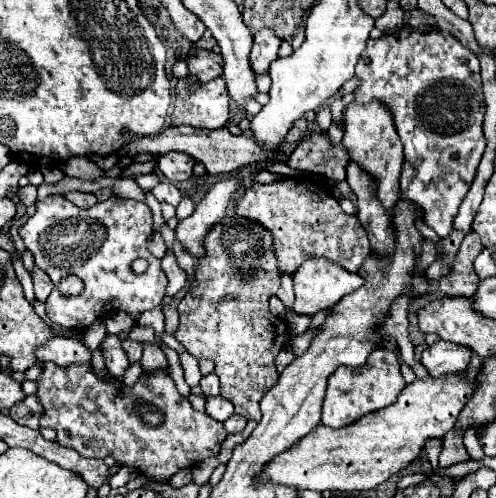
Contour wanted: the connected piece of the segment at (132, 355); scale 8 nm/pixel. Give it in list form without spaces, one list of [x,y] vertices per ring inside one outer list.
[[[123,340],[123,348],[129,356],[129,362],[135,364],[141,360],[141,352],[143,352],[143,344],[141,342],[133,342],[133,340]]]

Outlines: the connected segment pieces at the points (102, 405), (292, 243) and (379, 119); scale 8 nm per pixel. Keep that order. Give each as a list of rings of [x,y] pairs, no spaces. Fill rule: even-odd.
[[[49,362],[43,366],[37,384],[39,384],[37,398],[45,408],[41,418],[41,428],[57,430],[57,442],[61,446],[73,448],[87,458],[113,456],[119,466],[135,466],[141,470],[143,476],[155,482],[167,482],[179,470],[193,468],[205,458],[217,456],[227,436],[223,424],[213,420],[205,412],[197,412],[189,404],[189,400],[177,392],[175,382],[163,370],[141,376],[137,384],[127,390],[121,380],[115,378],[111,378],[109,382],[99,380],[89,364],[75,364],[69,368],[61,368]]]
[[[299,176],[299,178],[281,178],[273,184],[253,184],[251,188],[247,188],[245,196],[235,202],[235,216],[253,220],[253,222],[261,224],[263,228],[267,228],[275,236],[275,256],[277,256],[279,274],[295,274],[297,268],[309,258],[327,258],[327,260],[339,264],[341,268],[345,268],[347,272],[357,272],[359,266],[363,264],[363,260],[371,252],[367,232],[359,224],[357,216],[345,214],[341,210],[339,202],[335,200],[331,188],[319,178]]]
[[[373,100],[373,104],[349,102],[347,110],[343,112],[343,124],[345,124],[343,144],[347,146],[351,160],[365,168],[377,180],[379,184],[377,198],[387,210],[391,210],[399,200],[399,176],[403,166],[403,146],[395,132],[391,112],[387,112],[387,108],[379,104],[379,100]]]

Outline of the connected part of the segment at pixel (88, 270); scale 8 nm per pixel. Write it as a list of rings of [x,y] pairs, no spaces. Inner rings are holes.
[[[53,194],[35,202],[35,214],[19,228],[25,248],[33,254],[35,266],[41,268],[57,286],[61,278],[73,274],[85,284],[79,296],[65,296],[53,290],[47,298],[47,314],[53,324],[63,330],[85,330],[109,312],[121,310],[135,322],[141,312],[157,308],[165,298],[167,276],[161,262],[147,250],[147,238],[153,234],[153,216],[147,204],[112,195],[93,208],[77,208],[63,194]],[[135,258],[149,260],[145,274],[135,274],[131,262]]]

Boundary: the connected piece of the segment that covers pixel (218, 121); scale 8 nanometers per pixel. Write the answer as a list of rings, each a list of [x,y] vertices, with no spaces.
[[[187,78],[177,82],[175,108],[171,114],[173,126],[189,124],[197,128],[221,128],[229,120],[229,96],[223,78],[207,84],[191,84]]]

